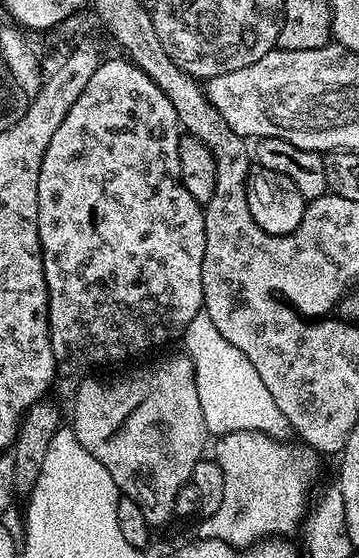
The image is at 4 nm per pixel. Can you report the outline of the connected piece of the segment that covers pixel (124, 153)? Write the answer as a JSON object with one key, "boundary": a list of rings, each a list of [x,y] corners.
{"boundary":[[[159,87],[155,89],[92,89],[92,97],[84,97],[84,101],[78,101],[80,105],[74,103],[76,109],[70,107],[72,117],[66,115],[54,131],[50,139],[50,147],[46,147],[46,155],[42,159],[42,167],[38,171],[38,235],[40,236],[40,246],[42,247],[42,259],[44,260],[44,278],[48,288],[48,330],[50,331],[50,343],[56,356],[57,362],[61,366],[69,365],[72,369],[96,369],[99,365],[112,365],[115,361],[124,361],[127,357],[136,357],[139,353],[148,353],[151,349],[156,349],[159,345],[168,345],[171,341],[179,342],[184,333],[190,327],[194,315],[198,315],[204,308],[204,296],[202,295],[202,255],[206,251],[206,231],[204,230],[204,211],[186,191],[186,187],[180,181],[180,168],[178,167],[178,143],[182,136],[180,120],[174,111],[174,103],[162,95]]]}

